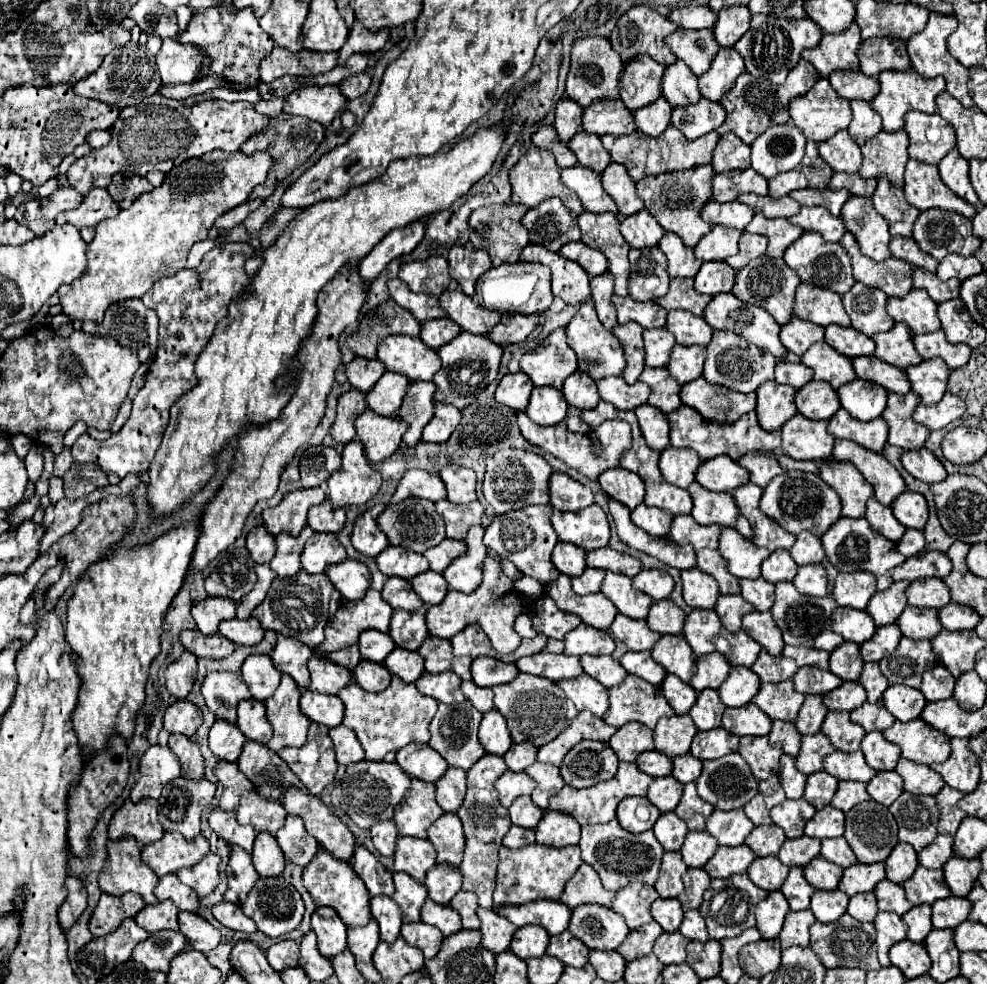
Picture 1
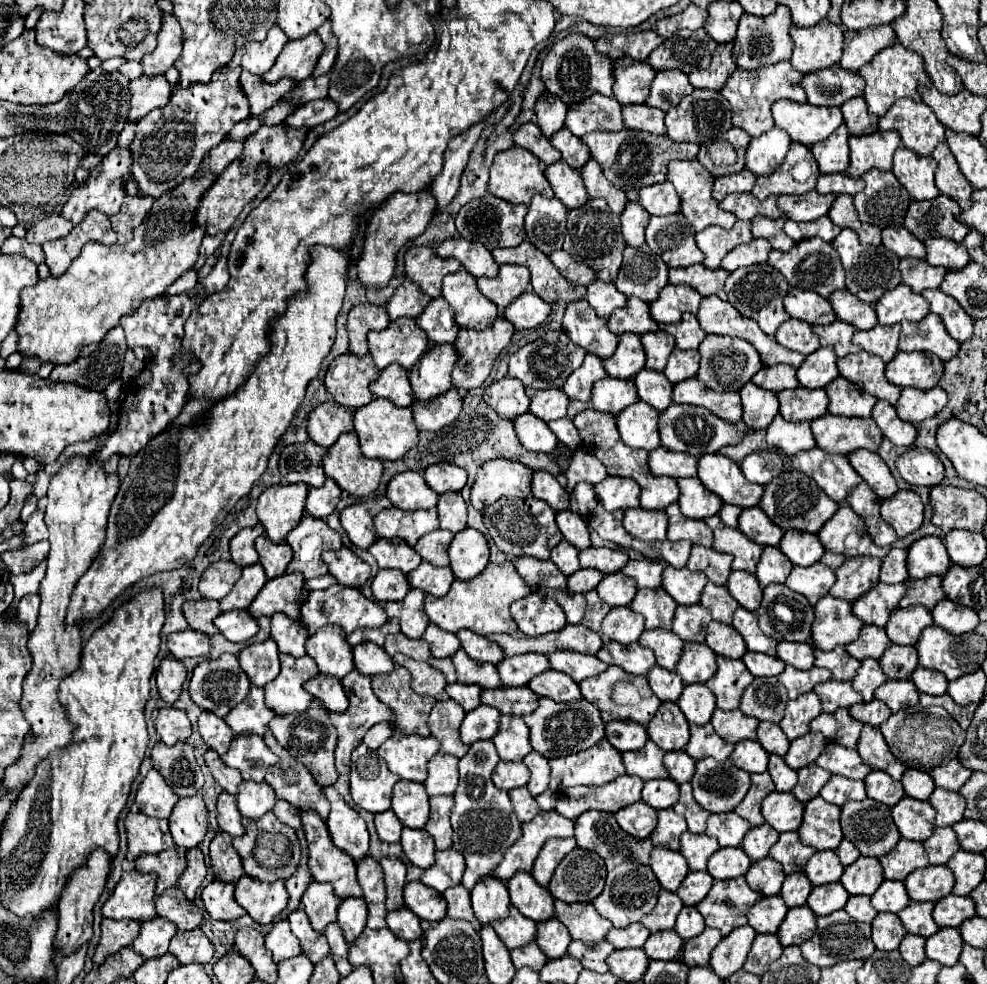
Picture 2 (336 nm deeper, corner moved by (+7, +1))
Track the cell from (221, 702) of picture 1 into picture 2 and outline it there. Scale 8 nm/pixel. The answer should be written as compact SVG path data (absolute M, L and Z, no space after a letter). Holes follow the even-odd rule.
M225 652L219 658L205 660L193 668L193 676L189 682L189 694L191 694L191 700L199 708L209 710L223 718L229 710L233 710L237 704L241 704L245 700L245 696L249 694L249 686L251 686L251 682L247 678L247 674L241 670L237 656Z

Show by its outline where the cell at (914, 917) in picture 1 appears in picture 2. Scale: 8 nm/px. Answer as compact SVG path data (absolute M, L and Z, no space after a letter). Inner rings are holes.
M909 900L907 908L903 908L897 916L901 918L901 922L909 934L919 934L923 938L929 938L939 930L931 912L933 912L933 902Z

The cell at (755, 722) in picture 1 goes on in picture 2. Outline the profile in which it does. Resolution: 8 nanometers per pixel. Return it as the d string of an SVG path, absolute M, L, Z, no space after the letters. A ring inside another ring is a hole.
M715 710L711 724L715 732L729 744L737 744L739 740L755 740L755 728L759 720L745 716L741 710Z

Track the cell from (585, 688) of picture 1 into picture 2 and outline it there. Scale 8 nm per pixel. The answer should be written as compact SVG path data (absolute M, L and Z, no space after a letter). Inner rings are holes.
M545 670L543 674L535 676L527 684L537 696L547 696L555 702L571 702L579 700L581 692L577 682L571 680L571 676L557 672L557 670Z

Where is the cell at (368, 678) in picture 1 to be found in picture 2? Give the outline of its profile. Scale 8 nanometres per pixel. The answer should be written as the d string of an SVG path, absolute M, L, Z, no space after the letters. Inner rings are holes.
M363 642L353 648L353 658L355 658L355 668L365 674L365 676L375 676L375 674L387 674L393 668L391 656L377 644L373 642Z

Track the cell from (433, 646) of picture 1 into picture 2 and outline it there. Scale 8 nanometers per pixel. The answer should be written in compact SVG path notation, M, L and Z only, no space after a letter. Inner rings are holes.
M435 624L427 626L427 630L423 634L423 640L429 642L433 658L449 658L461 648L459 638L455 634L447 634L441 628L437 628Z

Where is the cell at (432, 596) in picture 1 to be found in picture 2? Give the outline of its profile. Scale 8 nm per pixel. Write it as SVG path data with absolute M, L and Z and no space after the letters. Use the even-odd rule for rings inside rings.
M421 562L415 570L411 570L407 574L409 582L413 588L419 588L431 596L445 596L455 580L453 572L449 566L441 568L441 566L433 566L429 562Z

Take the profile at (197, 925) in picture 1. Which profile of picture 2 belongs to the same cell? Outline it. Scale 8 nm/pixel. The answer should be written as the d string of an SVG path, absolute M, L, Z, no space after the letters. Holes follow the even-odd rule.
M199 928L191 930L191 932L177 930L177 934L173 936L173 940L169 944L169 952L181 964L191 964L191 962L207 964L213 958L213 946Z

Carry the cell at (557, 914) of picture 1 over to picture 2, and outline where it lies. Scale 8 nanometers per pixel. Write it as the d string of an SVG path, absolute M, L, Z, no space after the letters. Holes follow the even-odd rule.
M515 872L509 882L511 904L527 918L535 922L549 920L553 916L553 896L547 888L539 886L529 872Z

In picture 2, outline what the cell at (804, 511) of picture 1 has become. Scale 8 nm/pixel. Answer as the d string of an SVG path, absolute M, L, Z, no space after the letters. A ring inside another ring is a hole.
M785 470L773 478L763 492L759 508L781 528L781 530L805 530L817 534L821 526L839 510L839 502L831 500L809 476L797 470Z

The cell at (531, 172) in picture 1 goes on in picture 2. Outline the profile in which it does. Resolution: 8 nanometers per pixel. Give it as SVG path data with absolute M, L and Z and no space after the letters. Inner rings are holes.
M513 146L495 156L489 176L489 192L511 204L529 204L535 194L551 196L551 184L543 176L541 162L529 150Z

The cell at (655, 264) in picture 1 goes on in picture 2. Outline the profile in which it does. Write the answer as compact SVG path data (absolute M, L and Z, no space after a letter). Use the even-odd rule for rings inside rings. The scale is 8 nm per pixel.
M647 244L623 250L623 266L615 286L625 296L635 296L643 302L653 302L669 280L669 266L655 256Z

